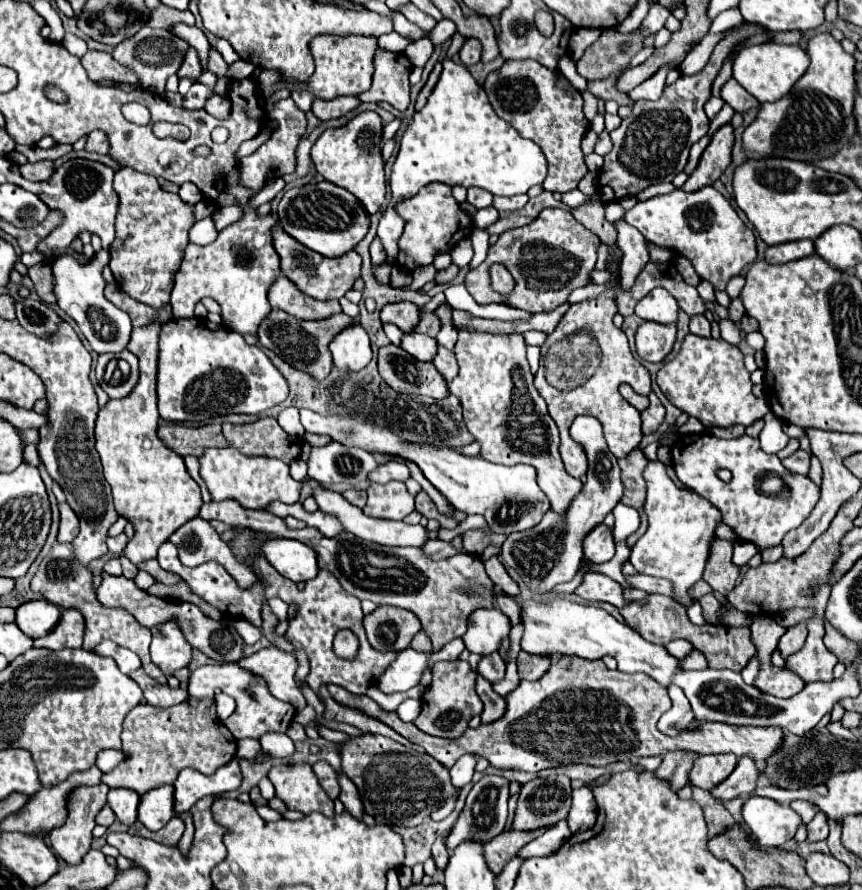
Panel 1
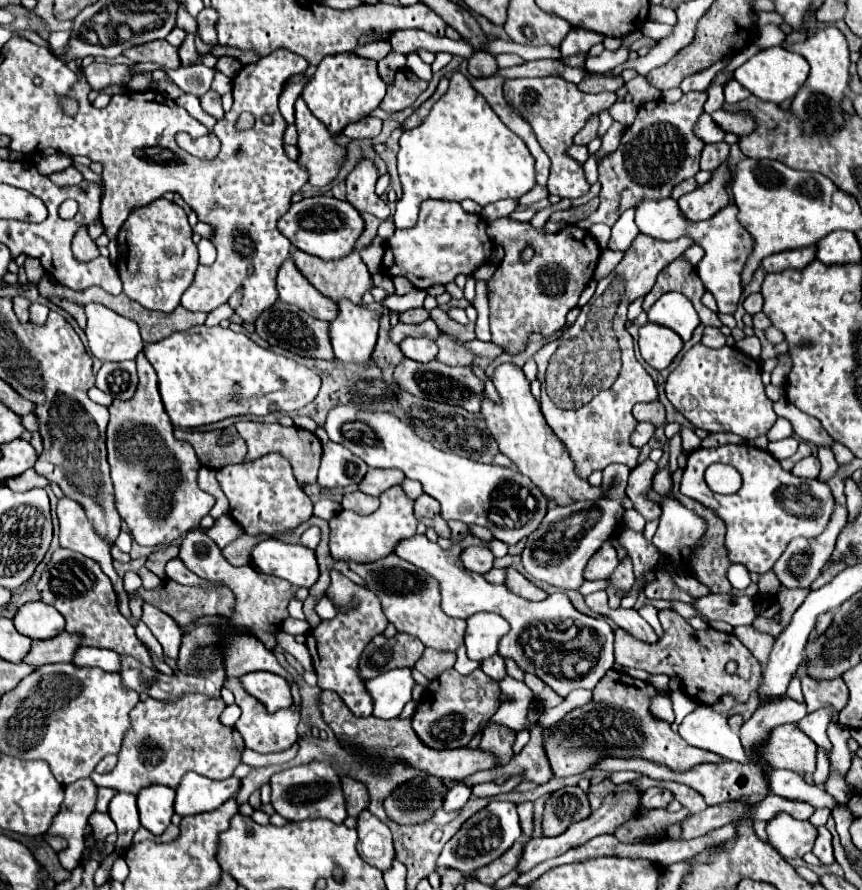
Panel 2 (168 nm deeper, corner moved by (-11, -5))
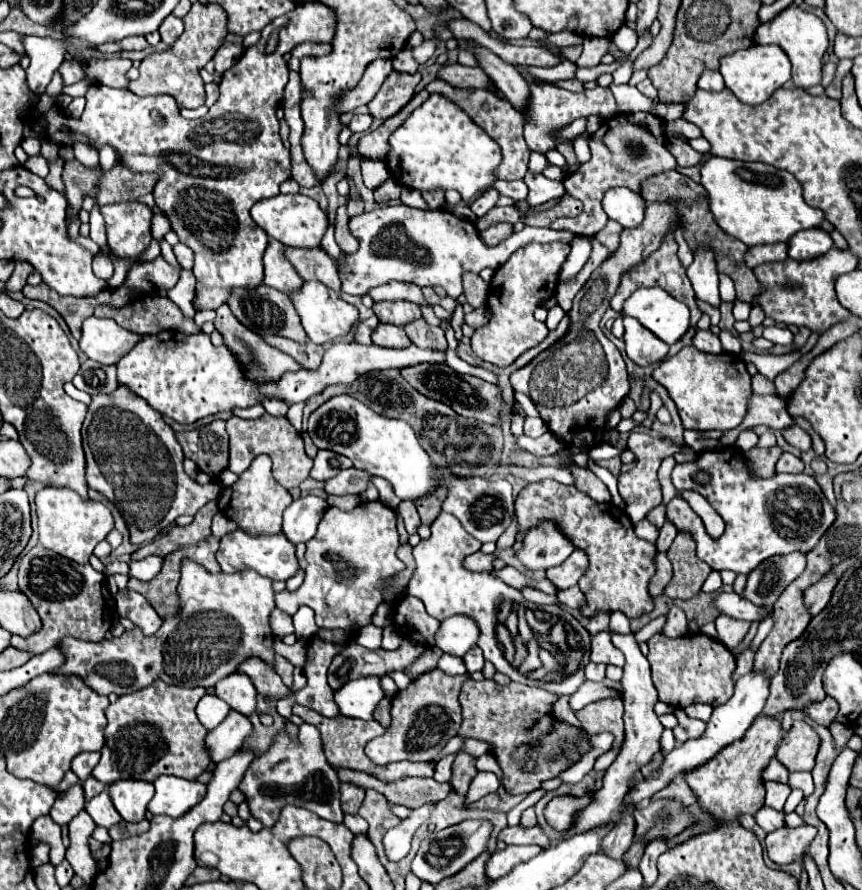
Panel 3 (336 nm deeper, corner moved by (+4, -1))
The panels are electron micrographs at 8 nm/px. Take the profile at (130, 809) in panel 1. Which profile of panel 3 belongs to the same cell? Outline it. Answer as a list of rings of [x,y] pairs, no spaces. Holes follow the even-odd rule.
[[[107,790],[97,794],[95,798],[91,798],[87,804],[85,804],[85,810],[87,814],[93,818],[93,822],[97,826],[103,826],[103,828],[111,828],[113,824],[117,824],[121,820],[121,816],[117,814]]]

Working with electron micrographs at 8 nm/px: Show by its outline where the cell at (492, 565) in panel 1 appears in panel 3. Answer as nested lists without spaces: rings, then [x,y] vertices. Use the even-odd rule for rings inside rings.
[[[523,588],[521,594],[523,594],[529,602],[533,602],[533,604],[559,604],[557,596],[553,596],[553,594],[543,594],[543,592],[533,590],[533,588]]]

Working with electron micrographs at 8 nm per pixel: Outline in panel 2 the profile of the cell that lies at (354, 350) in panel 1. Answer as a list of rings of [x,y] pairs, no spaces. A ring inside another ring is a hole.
[[[340,300],[338,310],[338,318],[330,322],[336,358],[348,364],[368,364],[378,338],[378,314],[348,300]]]

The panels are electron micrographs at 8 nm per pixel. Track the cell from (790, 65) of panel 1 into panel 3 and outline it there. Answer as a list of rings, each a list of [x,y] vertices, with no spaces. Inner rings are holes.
[[[751,46],[737,50],[719,60],[719,72],[725,80],[725,86],[743,102],[743,104],[763,104],[773,96],[773,92],[785,86],[791,80],[791,64],[787,54],[779,46]]]

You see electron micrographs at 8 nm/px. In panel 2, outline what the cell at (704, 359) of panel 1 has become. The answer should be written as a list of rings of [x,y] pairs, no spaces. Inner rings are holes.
[[[704,344],[692,346],[682,362],[670,372],[666,380],[666,396],[696,428],[706,432],[732,432],[746,440],[768,434],[778,418],[770,398],[764,394],[760,364],[732,346],[720,350],[706,348]]]

